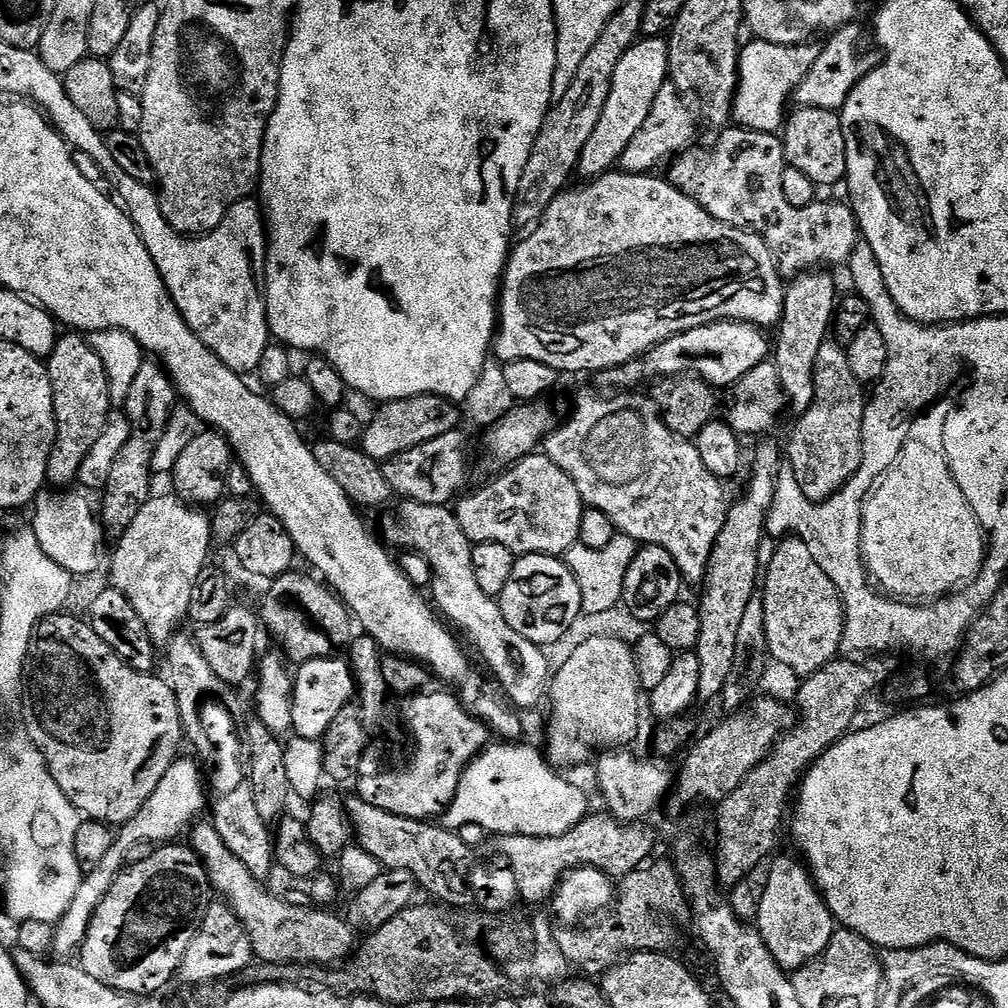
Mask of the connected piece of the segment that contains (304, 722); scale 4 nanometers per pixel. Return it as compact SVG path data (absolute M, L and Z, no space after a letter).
M343 655L314 658L295 669L292 682L293 722L291 731L304 740L323 741L330 722L338 718L353 703L357 695L356 676Z

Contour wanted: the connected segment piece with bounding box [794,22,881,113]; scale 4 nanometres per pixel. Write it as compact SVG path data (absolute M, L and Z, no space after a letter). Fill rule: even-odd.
M860 22L842 26L825 40L828 41L823 41L818 62L814 62L806 78L802 78L794 93L794 100L802 108L821 108L839 113L846 98L850 98L854 86L858 86L858 82L867 72L879 66L881 57L872 52L864 52L864 28Z

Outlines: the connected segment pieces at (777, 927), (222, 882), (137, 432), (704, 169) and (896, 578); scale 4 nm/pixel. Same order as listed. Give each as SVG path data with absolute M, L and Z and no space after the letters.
M793 856L771 861L772 868L767 869L768 882L754 921L770 954L774 954L778 966L789 974L819 960L838 927L805 861Z
M211 822L199 824L197 823L191 829L190 847L204 861L208 870L209 884L217 893L221 892L224 895L221 897L232 907L234 914L242 922L242 926L252 943L252 955L257 961L266 964L336 966L347 961L353 955L358 944L358 932L343 915L335 916L332 910L325 910L320 906L309 906L307 903L302 906L294 906L287 898L280 897L279 900L278 897L271 896L264 889L265 885L256 880L254 874L250 874L250 870L246 870L246 866L242 866L242 862L238 858L234 858L234 854L230 854L229 847L226 846L226 842L222 842L222 834L218 834L216 827Z
M145 359L142 370L130 385L130 394L126 394L126 402L122 405L124 417L130 422L130 438L126 446L122 446L122 454L118 454L118 462L114 462L114 470L110 470L110 478L104 483L102 495L104 501L98 504L98 516L103 527L109 528L113 534L119 534L138 518L138 510L153 495L151 469L154 450L158 450L158 442L162 438L162 430L166 430L166 422L173 408L178 403L178 393L172 385L172 379L164 370L164 365L155 359Z
M728 126L717 136L720 137L713 148L689 146L678 158L673 159L670 164L672 169L666 173L668 183L694 202L698 202L698 206L702 206L702 210L709 212L718 222L726 222L747 232L757 232L771 250L776 265L780 268L780 275L785 278L795 278L802 272L810 272L821 266L832 266L828 264L847 265L854 246L862 240L860 223L856 220L855 212L847 203L831 204L824 199L810 206L790 206L785 192L782 191L782 174L786 161L784 141L779 135Z
M911 444L899 455L898 462L887 470L880 484L876 484L876 492L872 492L872 500L868 500L868 512L864 512L862 524L864 548L860 555L864 557L869 577L887 595L905 602L924 602L929 598L949 595L975 581L984 564L984 532L976 532L972 512L964 508L964 500L956 484L952 484L952 476L949 476L944 459L931 452L929 445L921 447L920 444Z

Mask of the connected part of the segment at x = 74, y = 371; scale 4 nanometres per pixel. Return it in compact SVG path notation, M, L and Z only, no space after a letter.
M61 335L57 339L54 350L46 358L50 386L54 390L54 414L56 415L56 445L52 448L48 463L48 484L52 486L72 486L79 481L82 462L86 462L94 442L98 442L98 434L102 434L106 426L106 418L114 408L106 378L106 366L102 366L102 358L94 354L94 350L83 335L68 335L72 336Z

